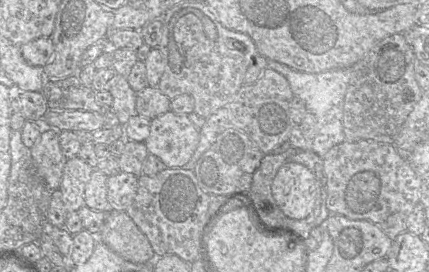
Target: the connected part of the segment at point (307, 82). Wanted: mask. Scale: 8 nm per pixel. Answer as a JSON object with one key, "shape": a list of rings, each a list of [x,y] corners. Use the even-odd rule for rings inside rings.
{"shape":[[[267,59],[267,65],[268,68],[275,70],[287,79],[294,96],[298,96],[304,102],[307,111],[316,117],[316,135],[306,149],[323,157],[333,146],[346,140],[342,125],[343,105],[352,67],[307,73],[272,59]]]}

